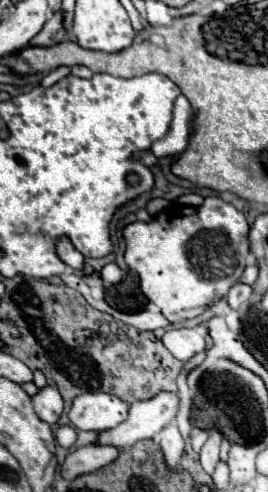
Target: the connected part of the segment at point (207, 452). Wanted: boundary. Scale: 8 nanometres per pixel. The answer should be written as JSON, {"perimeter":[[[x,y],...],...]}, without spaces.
{"perimeter":[[[214,427],[214,429],[210,429],[210,437],[208,437],[208,441],[204,443],[204,447],[202,447],[202,451],[200,451],[200,463],[202,463],[202,467],[204,467],[204,471],[206,473],[214,473],[214,467],[216,467],[216,463],[220,461],[220,443],[222,443],[222,433]]]}

